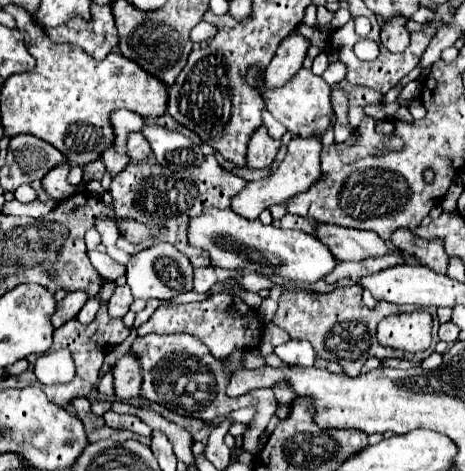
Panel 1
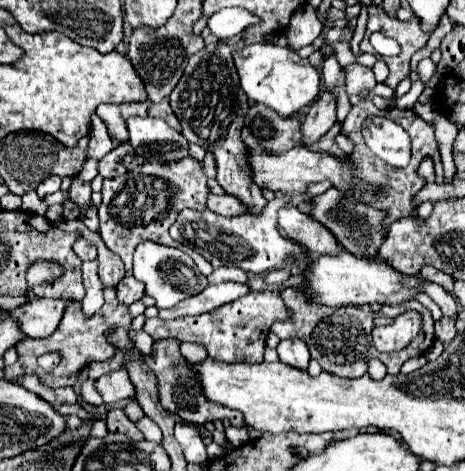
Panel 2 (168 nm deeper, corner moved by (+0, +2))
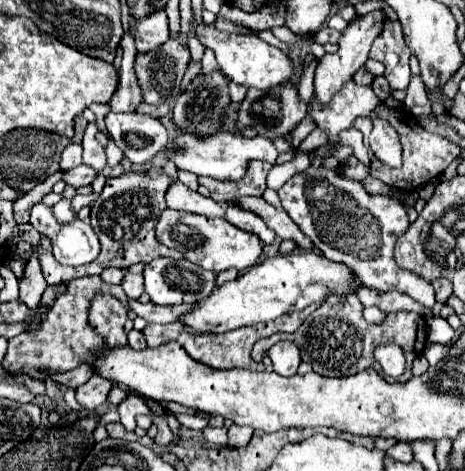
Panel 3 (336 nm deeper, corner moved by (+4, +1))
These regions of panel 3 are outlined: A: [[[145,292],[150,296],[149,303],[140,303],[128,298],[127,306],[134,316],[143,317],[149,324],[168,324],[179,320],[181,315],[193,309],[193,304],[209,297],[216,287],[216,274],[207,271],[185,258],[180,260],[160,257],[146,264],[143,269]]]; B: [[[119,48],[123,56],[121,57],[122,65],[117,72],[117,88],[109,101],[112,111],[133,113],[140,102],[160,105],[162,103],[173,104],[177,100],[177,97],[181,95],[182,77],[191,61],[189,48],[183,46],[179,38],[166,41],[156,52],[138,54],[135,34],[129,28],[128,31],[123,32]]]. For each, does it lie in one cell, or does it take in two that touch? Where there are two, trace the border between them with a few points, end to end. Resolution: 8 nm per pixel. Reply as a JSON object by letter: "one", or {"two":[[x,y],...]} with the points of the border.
{"A":{"two":[[150,301],[163,305],[176,303],[192,304]]},"B":{"two":[[139,54],[134,60],[134,71],[143,101]]}}

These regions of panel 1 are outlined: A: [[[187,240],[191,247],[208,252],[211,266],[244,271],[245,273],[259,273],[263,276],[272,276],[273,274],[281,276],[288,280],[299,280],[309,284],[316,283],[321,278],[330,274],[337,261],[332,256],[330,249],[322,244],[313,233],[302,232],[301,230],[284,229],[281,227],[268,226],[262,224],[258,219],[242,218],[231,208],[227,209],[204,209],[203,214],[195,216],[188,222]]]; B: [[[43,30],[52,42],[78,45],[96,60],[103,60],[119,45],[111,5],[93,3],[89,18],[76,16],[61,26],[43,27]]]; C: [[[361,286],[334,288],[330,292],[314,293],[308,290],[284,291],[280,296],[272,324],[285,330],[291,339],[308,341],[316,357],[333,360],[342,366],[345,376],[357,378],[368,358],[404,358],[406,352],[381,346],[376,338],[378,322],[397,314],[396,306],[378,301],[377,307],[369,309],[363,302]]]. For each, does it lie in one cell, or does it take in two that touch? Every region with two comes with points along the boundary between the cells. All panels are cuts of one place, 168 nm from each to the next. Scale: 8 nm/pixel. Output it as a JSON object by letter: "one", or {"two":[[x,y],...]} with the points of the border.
{"A":"one","B":"one","C":"one"}

